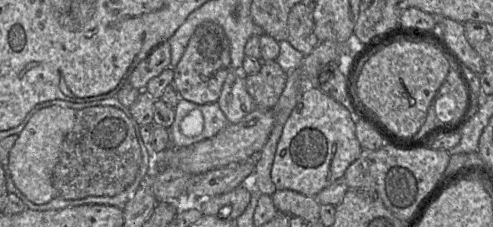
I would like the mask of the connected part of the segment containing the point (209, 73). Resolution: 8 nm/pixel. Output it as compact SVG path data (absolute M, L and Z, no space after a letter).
M215 23L201 24L190 38L186 49L174 68L172 85L180 98L196 104L217 102L223 83L232 71L230 45L223 29Z

